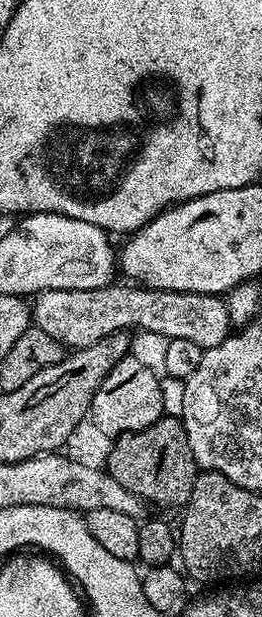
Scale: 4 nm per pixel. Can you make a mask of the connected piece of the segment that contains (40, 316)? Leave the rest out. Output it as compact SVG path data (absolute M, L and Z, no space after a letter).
M112 283L104 289L77 291L76 289L47 289L34 298L31 308L31 319L34 328L45 331L68 350L74 351L93 347L101 339L111 333L120 331L142 331L163 335L169 341L186 339L187 342L197 343L199 348L212 349L217 347L232 332L226 300L214 293L186 293L185 291L161 291L160 289L145 289L135 283Z

